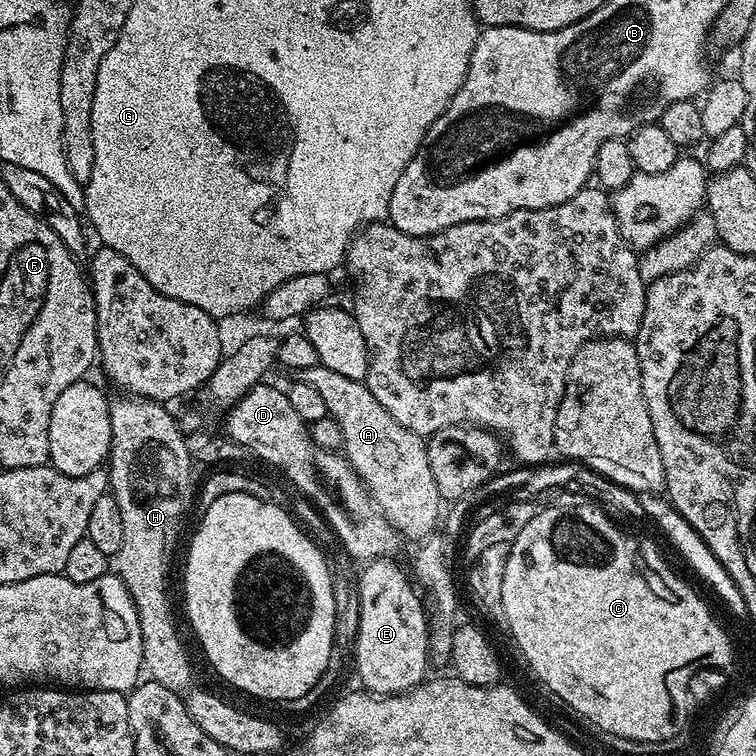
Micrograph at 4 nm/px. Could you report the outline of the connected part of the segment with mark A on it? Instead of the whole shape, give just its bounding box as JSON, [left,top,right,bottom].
[294,365,442,542]

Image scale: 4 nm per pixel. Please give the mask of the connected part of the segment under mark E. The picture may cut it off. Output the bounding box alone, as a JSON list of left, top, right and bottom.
[354,558,430,696]

